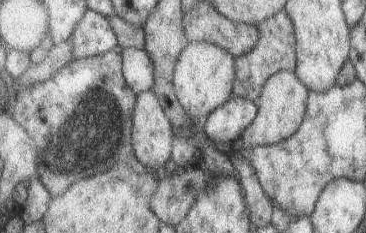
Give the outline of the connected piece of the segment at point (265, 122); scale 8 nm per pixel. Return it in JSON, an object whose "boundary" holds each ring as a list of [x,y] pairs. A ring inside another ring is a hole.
{"boundary":[[[281,71],[274,75],[266,84],[262,97],[257,99],[261,115],[245,131],[243,142],[249,146],[269,146],[294,137],[306,121],[312,94],[311,87],[302,81],[298,72]]]}

